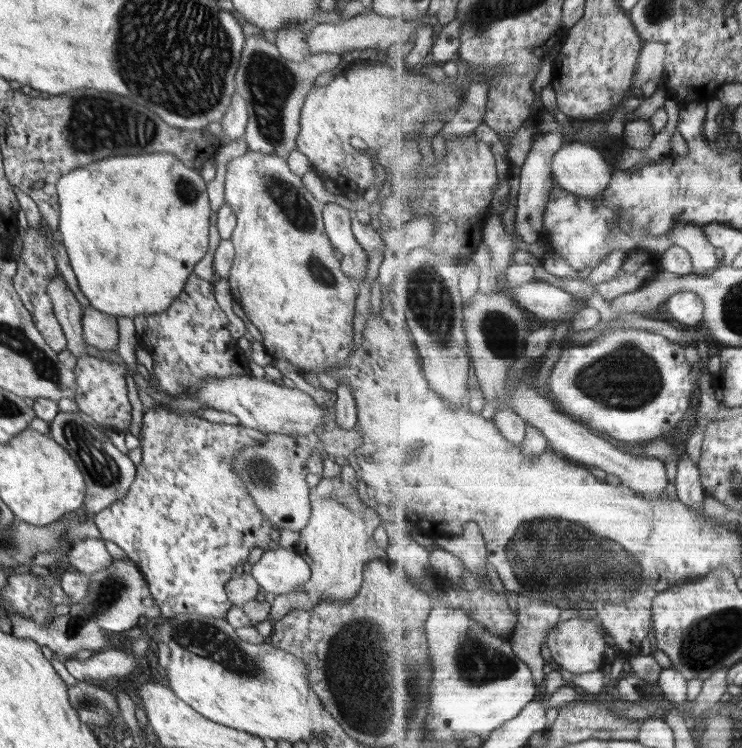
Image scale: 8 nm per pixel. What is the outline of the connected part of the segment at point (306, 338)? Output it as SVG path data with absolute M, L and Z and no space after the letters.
M248 150L246 155L232 159L228 163L227 169L226 181L224 183L225 204L228 204L228 207L232 208L234 214L236 214L236 227L234 227L232 237L230 237L230 242L234 246L234 261L232 261L228 277L232 297L243 308L248 320L261 332L263 346L268 355L273 357L273 359L286 359L288 363L298 367L303 372L309 372L309 370L313 370L313 372L326 372L328 367L330 369L332 367L340 367L348 359L352 345L357 341L357 332L354 332L354 328L357 329L358 327L352 326L352 324L357 324L361 316L362 300L359 298L359 289L356 283L348 280L346 274L342 274L340 259L338 256L335 256L335 248L328 239L326 230L324 230L322 218L324 204L314 199L312 194L304 187L302 179L290 171L286 159L274 154L262 154L261 152Z

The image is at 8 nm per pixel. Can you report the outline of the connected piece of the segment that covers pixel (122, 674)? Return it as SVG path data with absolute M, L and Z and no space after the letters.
M114 647L100 653L94 651L86 661L79 661L76 657L62 661L77 680L96 679L99 683L111 678L125 680L126 676L130 679L138 670L138 659L133 654Z

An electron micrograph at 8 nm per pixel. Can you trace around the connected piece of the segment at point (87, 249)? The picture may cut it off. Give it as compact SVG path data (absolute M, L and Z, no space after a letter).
M152 153L128 156L107 156L86 166L77 168L62 176L57 182L57 193L60 203L60 221L58 231L62 236L61 244L68 254L80 292L87 296L92 307L110 316L135 317L164 312L174 299L184 291L188 277L193 274L194 266L206 256L210 242L210 201L206 183L197 169L188 168L177 156L170 153Z

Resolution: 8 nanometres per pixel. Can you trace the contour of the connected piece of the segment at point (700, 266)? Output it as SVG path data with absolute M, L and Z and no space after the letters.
M683 224L670 234L677 246L686 248L692 254L696 263L696 273L711 275L717 268L726 264L725 260L718 256L718 247L704 234L702 225Z

